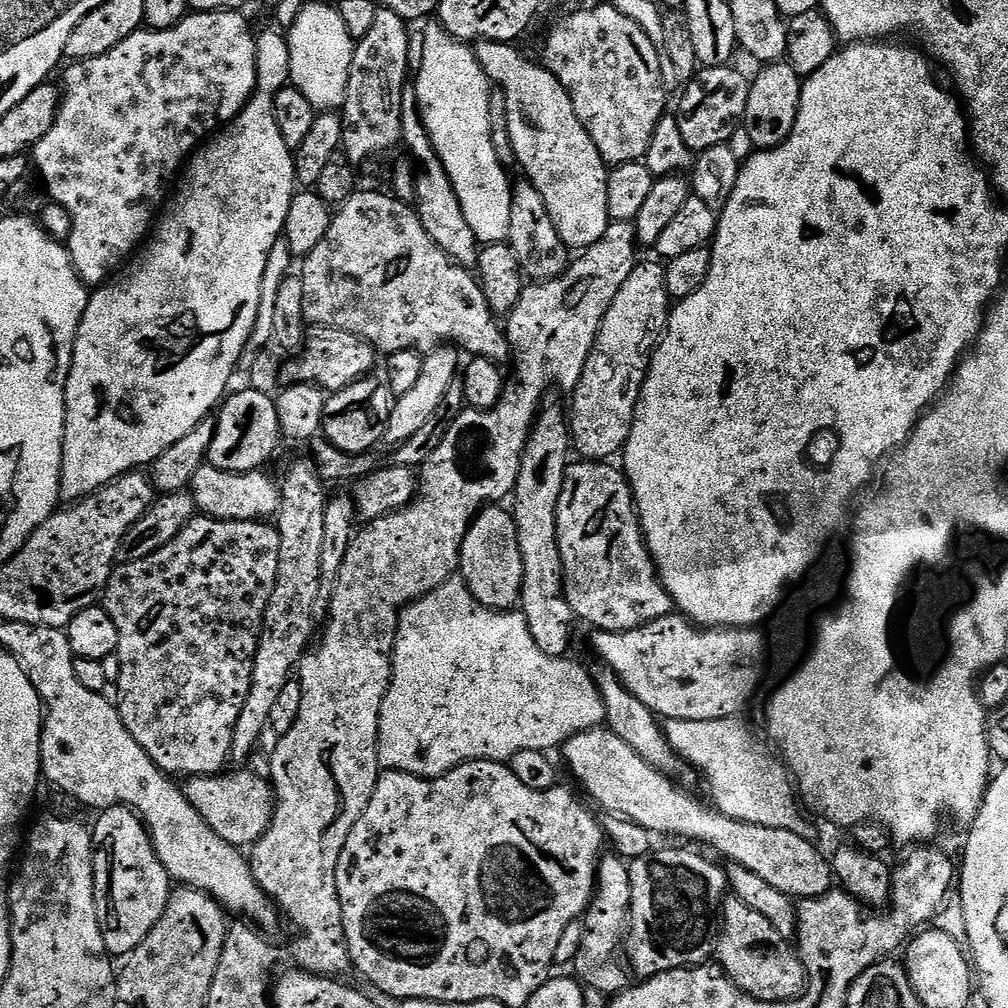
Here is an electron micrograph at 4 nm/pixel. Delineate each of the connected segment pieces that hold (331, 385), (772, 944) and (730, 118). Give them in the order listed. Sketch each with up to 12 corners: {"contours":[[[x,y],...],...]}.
{"contours":[[[313,327],[287,385],[341,392],[371,377],[378,353],[337,328]],[[725,899],[715,959],[755,1000],[796,1000],[800,953],[758,910]],[[736,66],[701,67],[674,115],[699,154],[728,144],[752,89]]]}

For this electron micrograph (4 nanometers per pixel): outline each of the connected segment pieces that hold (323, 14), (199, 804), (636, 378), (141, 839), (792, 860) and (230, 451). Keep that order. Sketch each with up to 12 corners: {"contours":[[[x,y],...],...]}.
{"contours":[[[305,3],[291,87],[343,109],[356,46],[339,7]],[[252,772],[194,776],[184,796],[224,839],[255,846],[276,789]],[[637,263],[570,408],[588,462],[623,453],[668,327],[665,265]],[[143,820],[94,824],[94,894],[108,954],[127,958],[174,891]],[[607,726],[562,746],[581,786],[647,832],[709,844],[801,900],[829,857],[790,830],[727,817]],[[244,386],[219,405],[207,463],[261,469],[280,448],[276,401]]]}

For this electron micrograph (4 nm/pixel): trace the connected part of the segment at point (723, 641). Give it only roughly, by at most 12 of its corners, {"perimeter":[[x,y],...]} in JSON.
{"perimeter":[[680,614],[593,631],[599,663],[665,721],[739,717],[759,627]]}

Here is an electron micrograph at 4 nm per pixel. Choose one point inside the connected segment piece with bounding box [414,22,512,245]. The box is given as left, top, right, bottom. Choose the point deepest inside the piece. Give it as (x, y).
(452, 90)

